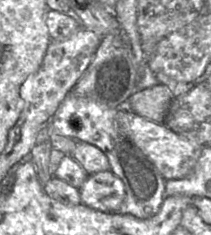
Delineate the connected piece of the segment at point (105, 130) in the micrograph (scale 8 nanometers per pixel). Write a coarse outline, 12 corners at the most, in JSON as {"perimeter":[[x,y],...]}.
{"perimeter":[[68,92],[47,123],[98,147],[123,182],[120,213],[148,219],[166,180],[119,128],[119,108]]}

